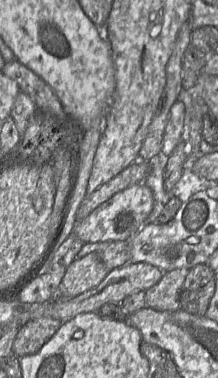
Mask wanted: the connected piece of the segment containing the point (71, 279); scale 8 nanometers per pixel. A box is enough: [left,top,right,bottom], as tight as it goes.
[59,253,111,297]

